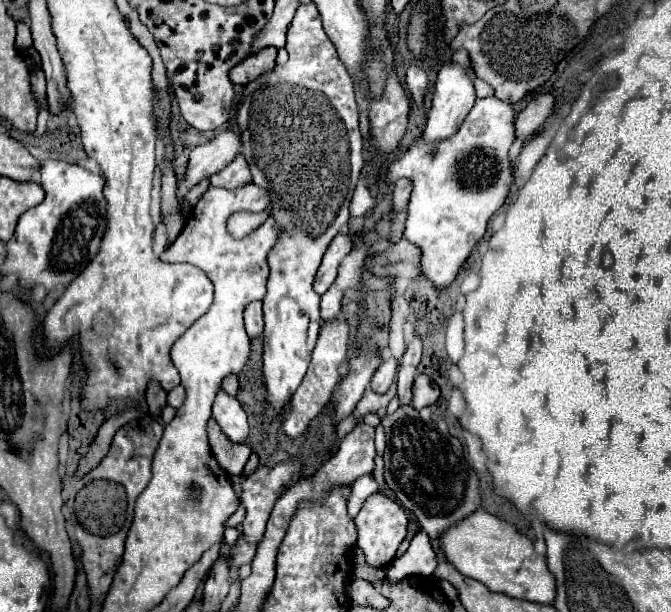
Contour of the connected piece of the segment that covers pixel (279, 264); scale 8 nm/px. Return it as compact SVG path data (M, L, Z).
M300 6L290 26L288 62L248 82L236 106L242 156L250 166L252 182L270 196L266 218L272 216L280 228L278 242L268 254L270 276L264 296L268 420L288 404L288 396L296 392L310 364L322 324L314 278L328 244L350 220L350 200L364 168L352 78L322 30L320 12L316 6Z

